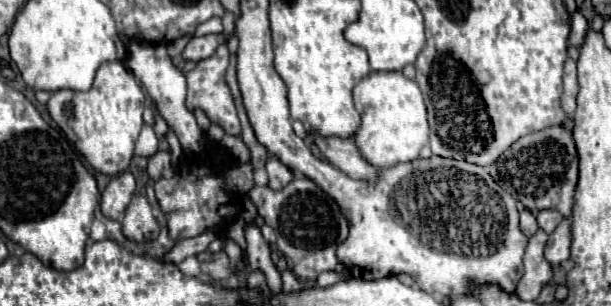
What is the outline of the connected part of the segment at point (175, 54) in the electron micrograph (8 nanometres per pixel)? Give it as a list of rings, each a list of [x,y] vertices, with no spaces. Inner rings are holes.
[[[186,35],[169,43],[169,56],[176,63],[182,59],[182,52],[192,36]]]

